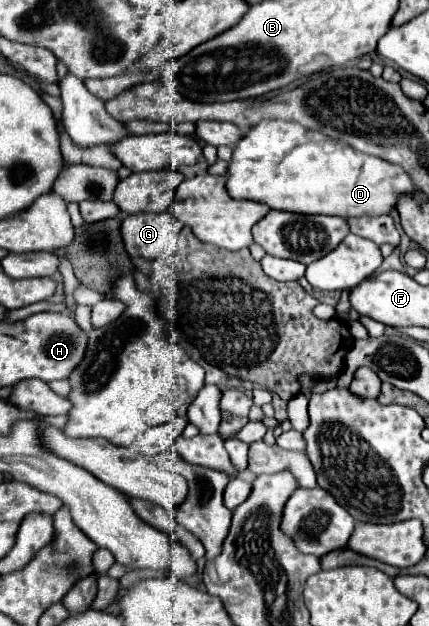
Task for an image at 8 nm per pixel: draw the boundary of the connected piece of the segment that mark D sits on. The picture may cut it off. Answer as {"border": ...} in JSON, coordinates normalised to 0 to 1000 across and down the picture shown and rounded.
{"border":[[[606,192],[592,204],[583,204],[564,224],[555,224],[555,230],[545,230],[545,243],[541,243],[541,259],[529,268],[529,276],[517,280],[527,284],[527,304],[541,316],[573,316],[573,319],[597,319],[611,326],[625,326],[639,335],[667,335],[667,339],[695,339],[695,342],[760,342],[760,345],[886,345],[886,342],[909,342],[909,335],[923,329],[923,310],[928,307],[946,307],[960,300],[956,281],[923,262],[909,262],[890,252],[862,249],[862,246],[844,246],[834,240],[821,240],[811,230],[797,230],[788,224],[774,224],[765,217],[746,217],[746,211],[732,208],[713,208],[704,198],[695,195],[662,195],[662,192]]]}

